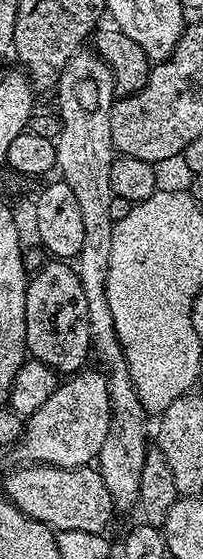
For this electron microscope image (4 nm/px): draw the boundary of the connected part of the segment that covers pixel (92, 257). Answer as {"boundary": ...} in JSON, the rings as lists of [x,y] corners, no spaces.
{"boundary":[[[84,48],[66,64],[66,68],[60,73],[60,80],[55,87],[56,102],[60,105],[60,135],[55,135],[56,143],[56,170],[59,177],[74,192],[78,204],[82,207],[82,252],[74,269],[80,275],[82,292],[86,292],[86,312],[88,313],[88,327],[92,337],[91,353],[97,358],[99,365],[108,376],[108,391],[110,392],[110,404],[112,405],[112,419],[110,420],[110,432],[106,432],[106,444],[102,444],[98,459],[98,469],[102,480],[106,484],[106,492],[110,492],[112,505],[117,511],[131,511],[139,496],[139,480],[142,475],[143,462],[150,449],[150,430],[144,425],[150,418],[149,411],[145,410],[142,400],[138,400],[138,392],[132,383],[132,377],[128,371],[128,365],[124,359],[124,349],[120,347],[118,336],[114,332],[114,316],[110,316],[110,304],[106,300],[106,276],[110,264],[110,240],[112,239],[112,227],[110,220],[110,200],[113,198],[110,188],[110,168],[114,151],[112,149],[112,137],[110,136],[110,120],[108,114],[112,110],[112,104],[117,97],[116,85],[112,70],[100,58],[99,54],[91,49]]]}

